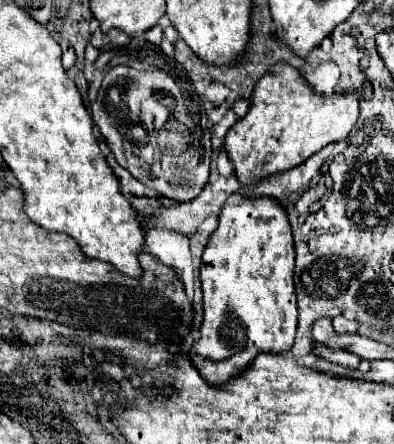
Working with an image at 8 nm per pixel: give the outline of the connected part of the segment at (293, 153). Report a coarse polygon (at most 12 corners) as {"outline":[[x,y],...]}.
{"outline":[[271,66],[225,138],[241,184],[347,138],[357,90]]}

